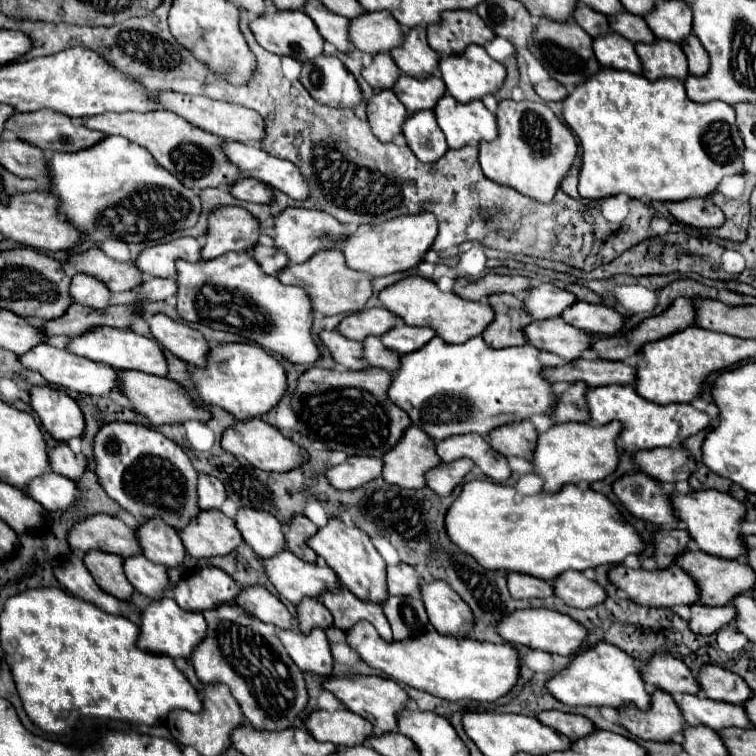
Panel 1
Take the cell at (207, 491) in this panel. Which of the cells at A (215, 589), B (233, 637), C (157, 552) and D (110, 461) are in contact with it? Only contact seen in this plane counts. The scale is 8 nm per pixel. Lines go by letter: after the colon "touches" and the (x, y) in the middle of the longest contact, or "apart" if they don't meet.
A: apart
B: apart
C: apart
D: touches (196, 493)

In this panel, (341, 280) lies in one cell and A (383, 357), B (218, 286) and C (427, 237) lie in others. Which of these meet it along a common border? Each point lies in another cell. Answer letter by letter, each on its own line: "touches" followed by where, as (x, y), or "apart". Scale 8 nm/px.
A: apart
B: touches (301, 288)
C: touches (350, 266)

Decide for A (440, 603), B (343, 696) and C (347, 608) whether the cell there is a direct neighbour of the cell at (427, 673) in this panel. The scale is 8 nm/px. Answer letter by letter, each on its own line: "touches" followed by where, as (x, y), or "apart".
A: touches (449, 634)
B: touches (393, 679)
C: touches (373, 626)

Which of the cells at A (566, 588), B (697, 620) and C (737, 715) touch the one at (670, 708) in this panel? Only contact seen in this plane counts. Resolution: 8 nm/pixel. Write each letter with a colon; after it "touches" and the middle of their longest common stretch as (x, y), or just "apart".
A: apart
B: apart
C: touches (679, 711)

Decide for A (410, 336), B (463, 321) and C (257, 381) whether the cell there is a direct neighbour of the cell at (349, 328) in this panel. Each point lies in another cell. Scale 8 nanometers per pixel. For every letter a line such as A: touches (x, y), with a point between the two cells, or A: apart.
A: touches (389, 329)
B: touches (390, 311)
C: apart

